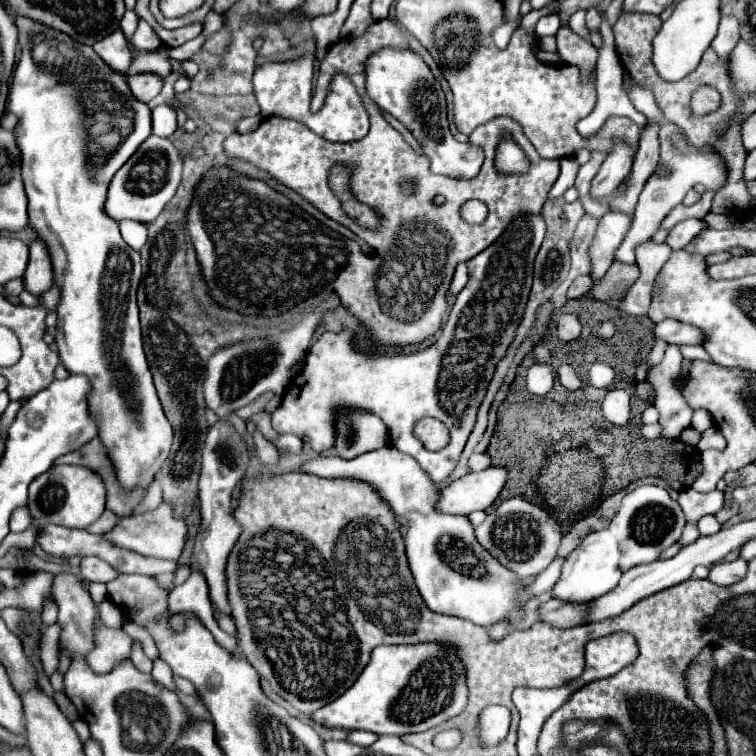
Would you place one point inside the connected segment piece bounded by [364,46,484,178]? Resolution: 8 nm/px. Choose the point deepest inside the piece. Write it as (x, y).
(397, 79)

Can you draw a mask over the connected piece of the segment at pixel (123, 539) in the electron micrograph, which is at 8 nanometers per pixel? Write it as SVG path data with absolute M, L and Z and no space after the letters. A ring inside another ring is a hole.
M160 504L160 508L154 510L154 512L122 518L106 536L116 546L134 550L134 552L144 554L144 556L178 560L180 554L182 554L182 548L184 548L184 534L186 534L186 522L184 522L184 518L178 518L174 514L172 504Z

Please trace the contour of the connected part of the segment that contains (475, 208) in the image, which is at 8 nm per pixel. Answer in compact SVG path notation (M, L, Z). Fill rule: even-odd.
M468 200L462 208L460 208L460 216L468 222L468 224L482 224L488 216L488 206L480 200Z

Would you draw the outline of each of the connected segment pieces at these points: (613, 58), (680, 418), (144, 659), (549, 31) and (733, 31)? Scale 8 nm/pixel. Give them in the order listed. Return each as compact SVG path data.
M602 12L602 18L604 18L604 26L600 28L600 32L602 32L602 38L604 38L604 48L600 50L598 64L596 64L596 78L598 78L598 102L596 102L596 108L594 108L594 112L590 114L590 118L580 120L580 122L576 124L578 132L580 132L580 134L584 134L584 136L594 134L594 132L602 126L602 122L606 122L606 118L608 118L608 116L614 116L614 114L616 114L616 116L628 116L628 118L630 118L630 120L634 120L640 128L644 128L644 126L648 124L646 116L644 116L644 114L640 114L640 112L634 108L634 104L630 102L628 94L622 90L622 72L624 72L624 68L622 68L622 64L620 64L620 60L618 60L618 56L616 56L614 36L612 36L610 26L606 24L606 16L604 16L604 12Z
M668 346L664 360L650 368L646 382L650 382L656 388L656 402L654 406L660 412L659 423L643 425L640 429L644 438L652 440L661 436L664 438L678 438L682 430L690 426L692 410L688 404L684 404L682 396L678 394L676 380L680 378L682 372L682 354L678 346Z
M136 640L136 642L134 642L134 646L132 646L130 660L132 660L132 664L134 664L140 672L152 672L152 660L144 654L142 644L140 644L138 640Z
M556 14L544 16L536 24L536 36L538 38L542 38L542 36L555 36L558 28L560 28L560 18Z
M724 16L720 20L720 26L718 26L718 34L712 42L712 48L714 52L720 56L720 58L726 58L730 56L730 52L734 50L736 42L740 40L740 32L738 32L738 22L736 18L732 16Z

